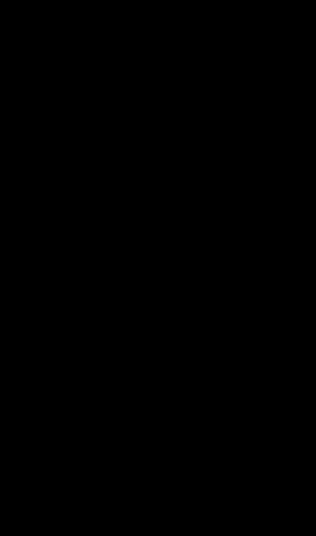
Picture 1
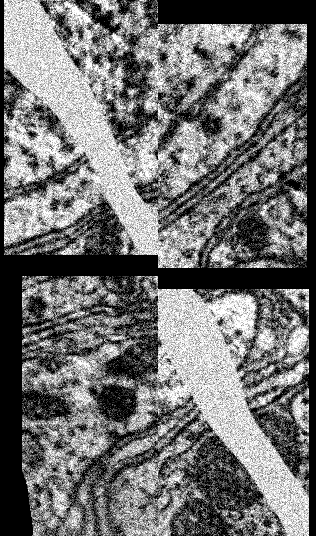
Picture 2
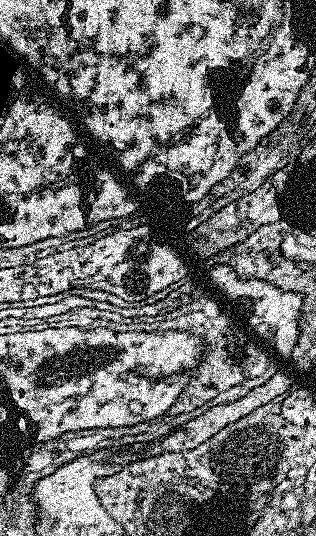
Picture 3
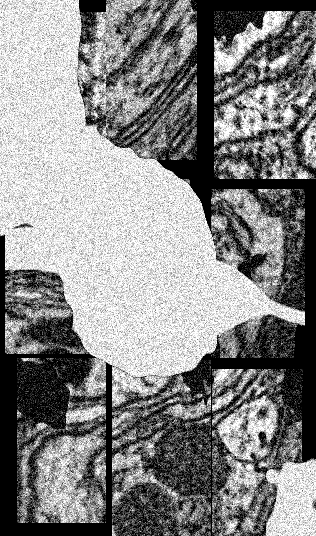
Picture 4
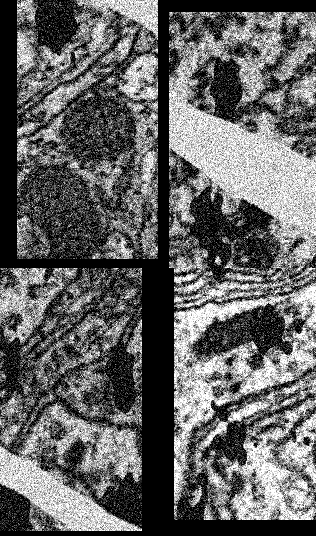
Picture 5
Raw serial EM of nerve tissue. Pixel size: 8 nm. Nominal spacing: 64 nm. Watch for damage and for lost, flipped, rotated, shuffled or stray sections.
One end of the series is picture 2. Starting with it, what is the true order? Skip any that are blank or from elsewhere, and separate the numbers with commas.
2, 4, 5, 3

